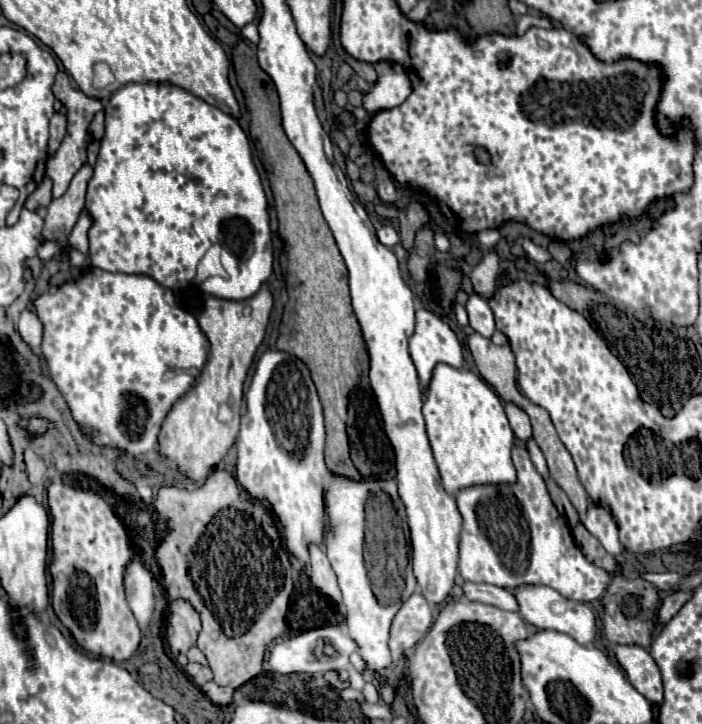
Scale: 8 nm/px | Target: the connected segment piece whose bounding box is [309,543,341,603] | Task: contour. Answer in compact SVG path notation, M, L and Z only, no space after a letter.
M311 543L309 553L311 553L311 563L309 563L311 583L319 591L323 591L327 597L331 597L335 603L339 603L341 601L341 591L339 591L339 585L337 585L335 571L331 569L331 563L329 563L323 547Z

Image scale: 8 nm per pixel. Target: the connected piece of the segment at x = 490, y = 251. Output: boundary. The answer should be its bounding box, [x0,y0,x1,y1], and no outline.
[469,247,499,299]

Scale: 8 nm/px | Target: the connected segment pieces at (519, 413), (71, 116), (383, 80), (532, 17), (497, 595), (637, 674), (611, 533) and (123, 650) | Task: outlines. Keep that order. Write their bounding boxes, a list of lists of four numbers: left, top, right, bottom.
[[505,403,533,443],[47,73,101,197],[363,73,413,113],[517,13,553,37],[463,581,517,611],[613,645,663,705],[583,502,625,556],[49,483,141,661]]

